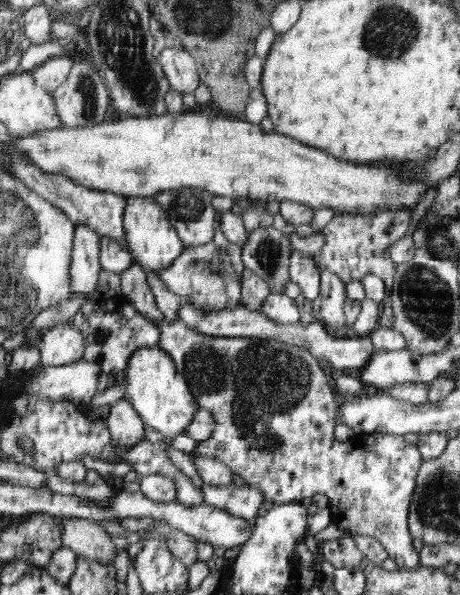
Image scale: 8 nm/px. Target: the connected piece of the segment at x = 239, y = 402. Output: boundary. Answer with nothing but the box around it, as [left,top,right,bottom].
[120,261,424,570]

